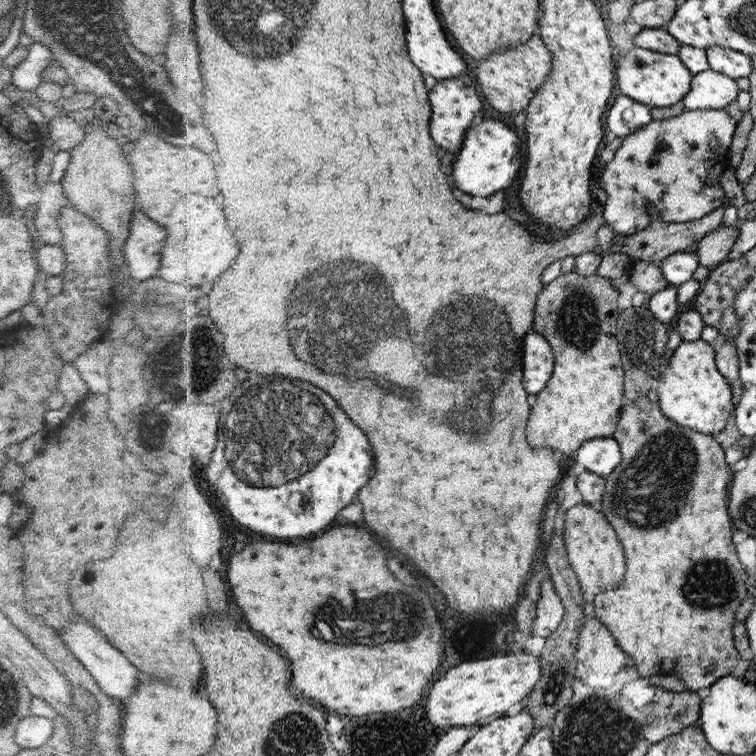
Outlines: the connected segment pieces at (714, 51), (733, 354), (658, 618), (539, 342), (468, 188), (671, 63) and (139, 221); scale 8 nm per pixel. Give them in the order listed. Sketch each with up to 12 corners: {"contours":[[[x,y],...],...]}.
{"contours":[[[705,48],[709,68],[735,81],[753,72],[742,51]],[[721,334],[711,342],[717,369],[732,387],[732,405],[742,397],[734,340]],[[624,402],[589,599],[646,677],[704,693],[749,580],[722,444]],[[530,330],[522,355],[524,388],[538,395],[553,377],[548,339]],[[480,120],[451,178],[473,196],[508,188],[522,166],[520,138]],[[640,46],[616,61],[618,88],[672,106],[693,73],[678,55]],[[133,211],[123,253],[137,284],[158,274],[166,230]]]}

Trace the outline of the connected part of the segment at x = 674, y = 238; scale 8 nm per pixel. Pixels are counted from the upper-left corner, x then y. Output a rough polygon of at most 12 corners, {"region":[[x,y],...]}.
{"region":[[723,207],[630,236],[603,224],[594,252],[660,263],[722,224]]}

